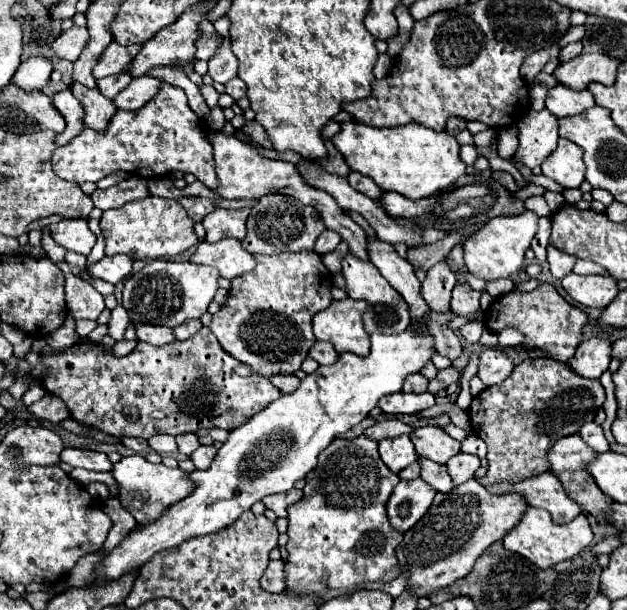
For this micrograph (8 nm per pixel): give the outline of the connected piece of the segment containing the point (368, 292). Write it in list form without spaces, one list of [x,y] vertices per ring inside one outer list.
[[[350,253],[342,261],[342,273],[346,279],[346,295],[352,299],[364,299],[368,303],[368,309],[364,311],[364,329],[368,335],[372,333],[402,333],[410,325],[410,313],[406,301],[400,297],[398,291],[394,291],[388,281],[380,275],[380,271],[372,263],[360,263]]]

